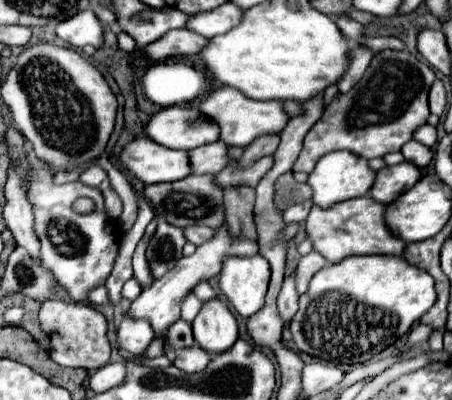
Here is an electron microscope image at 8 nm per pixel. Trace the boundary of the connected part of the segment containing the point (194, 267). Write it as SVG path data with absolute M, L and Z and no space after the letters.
M224 226L224 228L220 228L216 232L216 236L210 242L198 246L192 256L180 258L178 264L168 274L154 280L154 284L150 288L142 290L142 294L130 306L130 314L136 316L136 318L148 318L154 332L156 332L156 336L164 336L168 332L168 328L180 318L180 304L186 298L186 294L196 284L200 284L202 280L210 280L216 274L220 274L224 258L228 258L228 256L254 256L254 254L258 254L258 244L256 242L246 240L246 238L232 240L232 236L228 234L228 230Z

